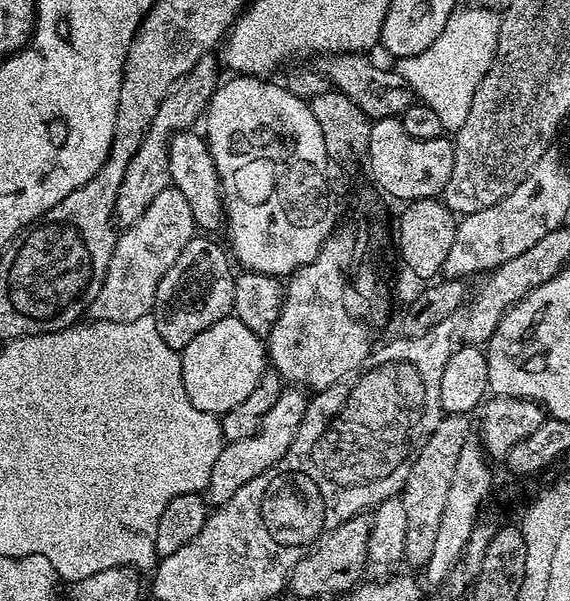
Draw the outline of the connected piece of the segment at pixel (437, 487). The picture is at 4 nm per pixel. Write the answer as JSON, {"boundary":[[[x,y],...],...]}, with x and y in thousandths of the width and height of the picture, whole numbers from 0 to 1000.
{"boundary":[[[779,689],[767,714],[753,720],[753,734],[746,734],[739,754],[732,754],[732,767],[725,767],[725,780],[718,780],[718,794],[707,809],[704,829],[711,840],[707,930],[721,943],[747,945],[753,927],[760,927],[760,907],[767,902],[767,880],[774,880],[774,854],[781,854],[781,834],[788,834],[788,807],[795,807],[795,785],[802,780],[802,754],[809,754],[809,747],[828,729],[828,724],[830,704],[821,692]]]}

